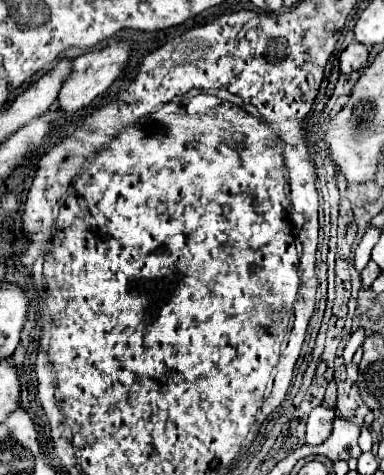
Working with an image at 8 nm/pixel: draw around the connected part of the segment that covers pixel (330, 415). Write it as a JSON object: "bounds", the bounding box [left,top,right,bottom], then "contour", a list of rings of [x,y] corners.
{"bounds":[307,406,335,444],"contour":[[[315,406],[309,414],[307,420],[307,444],[321,444],[329,434],[331,434],[331,424],[333,424],[335,412],[325,408],[325,406]]]}

